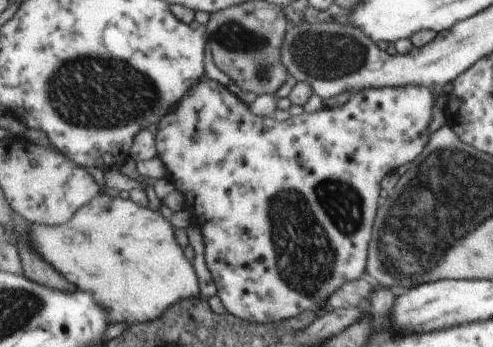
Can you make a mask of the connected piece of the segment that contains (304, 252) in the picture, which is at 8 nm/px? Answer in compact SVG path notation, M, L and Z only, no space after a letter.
M201 79L196 82L192 90L188 90L185 97L181 99L180 102L170 112L168 112L165 117L161 119L161 122L153 130L157 157L164 164L166 170L166 177L174 185L175 189L181 192L184 196L185 207L192 215L191 223L197 225L200 229L202 240L204 242L204 259L206 263L206 268L214 281L214 286L216 287L216 295L220 299L222 307L226 309L226 312L233 316L238 316L246 322L278 322L278 320L286 321L287 319L297 317L296 314L301 315L305 312L313 313L318 306L325 303L326 300L334 294L337 289L341 289L348 282L353 282L358 279L358 276L364 272L364 264L368 264L366 261L366 246L368 245L368 240L370 239L370 232L373 232L372 220L374 220L374 212L376 211L376 202L378 202L378 194L380 194L380 180L390 174L392 170L404 166L404 164L412 164L422 153L422 150L426 146L426 126L430 122L430 114L432 114L432 104L436 102L436 98L432 96L432 91L421 85L405 85L400 87L374 87L372 89L361 89L359 92L352 92L349 100L346 100L342 106L338 108L322 108L317 112L306 113L302 112L299 116L290 116L287 120L283 122L277 122L270 117L258 117L250 113L248 107L243 104L238 98L233 96L228 90L212 81L210 79Z

